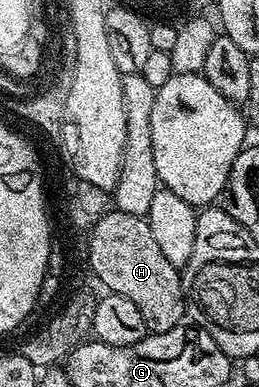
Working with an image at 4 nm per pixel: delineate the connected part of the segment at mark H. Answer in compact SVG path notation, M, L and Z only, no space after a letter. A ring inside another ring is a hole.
M111 209L90 228L89 235L91 240L87 243L87 263L91 266L92 273L107 286L106 290L110 294L129 298L137 305L148 332L165 333L184 322L187 301L183 298L183 276L180 268L174 267L166 259L165 253L161 253L161 248L157 246L157 240L154 239L144 216Z

